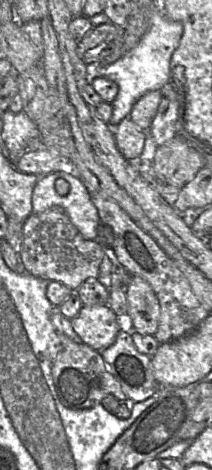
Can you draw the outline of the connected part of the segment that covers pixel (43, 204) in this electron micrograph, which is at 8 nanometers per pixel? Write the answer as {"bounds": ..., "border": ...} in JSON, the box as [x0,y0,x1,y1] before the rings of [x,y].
{"bounds":[32,170,101,240],"border":[[[60,170],[40,176],[32,196],[33,213],[42,213],[53,207],[61,207],[85,239],[98,240],[101,225],[99,213],[91,200],[90,192],[74,171]]]}

